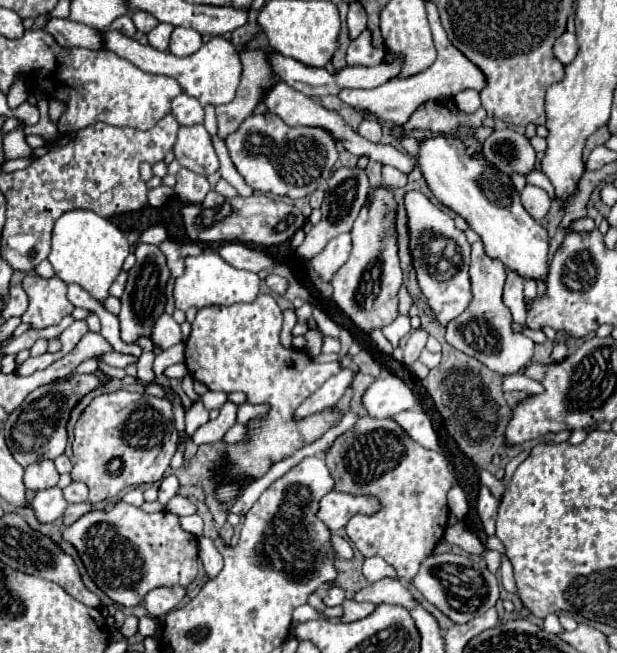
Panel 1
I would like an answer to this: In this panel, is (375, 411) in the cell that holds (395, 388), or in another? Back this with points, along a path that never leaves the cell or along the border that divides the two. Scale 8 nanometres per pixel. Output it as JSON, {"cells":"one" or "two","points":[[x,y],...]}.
{"cells":"one","points":[[381,411]]}

